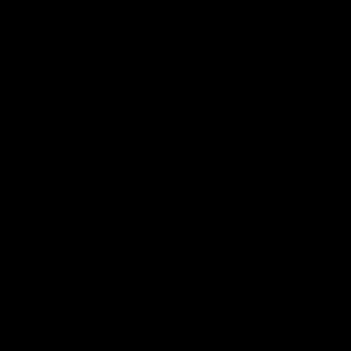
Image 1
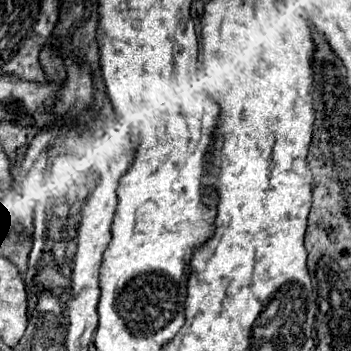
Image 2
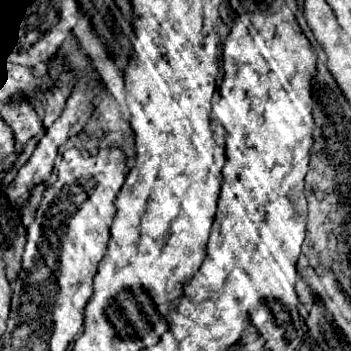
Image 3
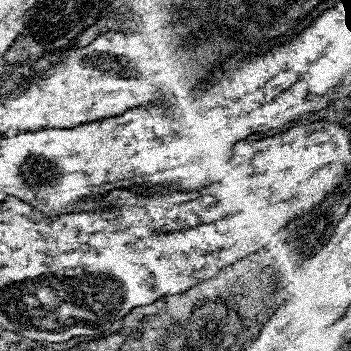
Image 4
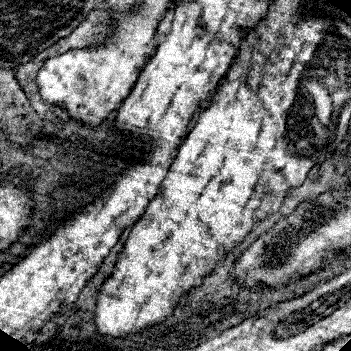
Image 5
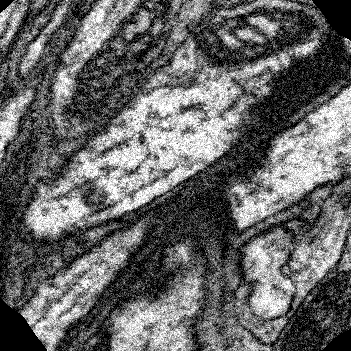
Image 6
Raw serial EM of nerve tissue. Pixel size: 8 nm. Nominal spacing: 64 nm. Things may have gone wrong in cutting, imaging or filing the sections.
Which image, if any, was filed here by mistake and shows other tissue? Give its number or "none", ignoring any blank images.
none

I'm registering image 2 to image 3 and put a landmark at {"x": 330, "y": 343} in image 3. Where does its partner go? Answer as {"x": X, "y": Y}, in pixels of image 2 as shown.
{"x": 346, "y": 314}

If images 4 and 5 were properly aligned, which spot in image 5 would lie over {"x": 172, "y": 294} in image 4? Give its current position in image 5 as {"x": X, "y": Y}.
{"x": 284, "y": 201}

